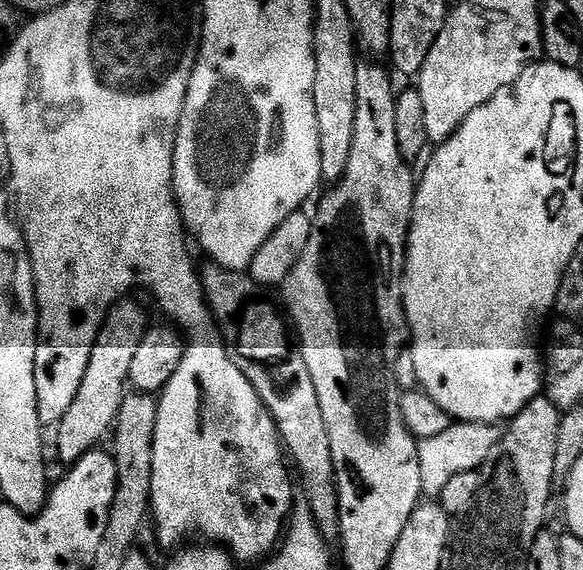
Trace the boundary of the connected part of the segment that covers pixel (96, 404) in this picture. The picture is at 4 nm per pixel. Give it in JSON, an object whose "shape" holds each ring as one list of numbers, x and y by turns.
{"shape":[[113,302,107,308,102,326,88,352,88,364,80,388,58,424,60,436,56,439,56,451,64,465,75,463,85,452,95,448,99,444,96,442,107,431,109,434,113,430,120,402,124,400,130,360,144,336,146,322,144,323,144,311,138,304,120,302]]}

